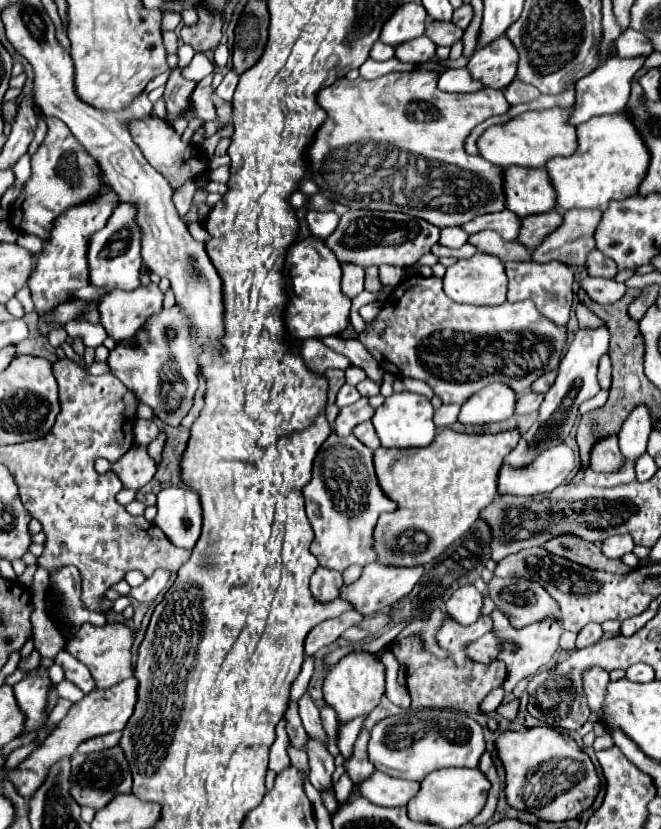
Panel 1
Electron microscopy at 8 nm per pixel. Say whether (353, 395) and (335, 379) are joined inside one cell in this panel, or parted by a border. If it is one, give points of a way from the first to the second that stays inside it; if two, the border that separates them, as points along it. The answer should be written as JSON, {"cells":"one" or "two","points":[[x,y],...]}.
{"cells":"two","points":[[335,404],[338,391],[340,390],[340,387],[345,384]]}

